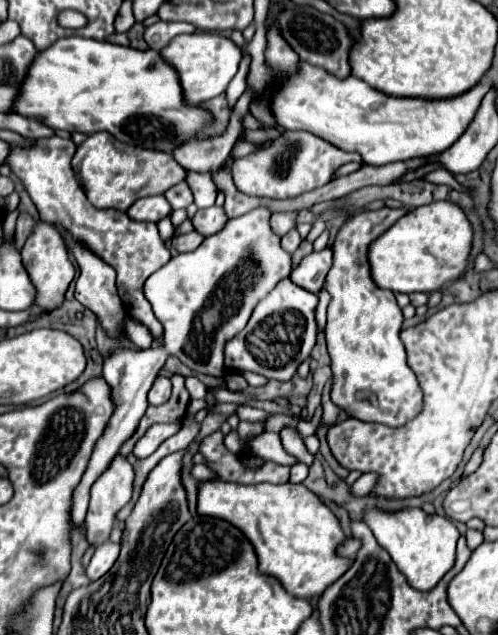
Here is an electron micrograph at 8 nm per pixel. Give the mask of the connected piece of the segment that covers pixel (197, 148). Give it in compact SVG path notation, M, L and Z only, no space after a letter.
M245 90L245 94L239 98L235 112L231 114L231 122L227 130L221 136L211 136L203 140L189 140L173 150L173 158L185 168L195 172L211 172L225 164L233 144L239 138L241 132L241 116L249 110L251 92Z

